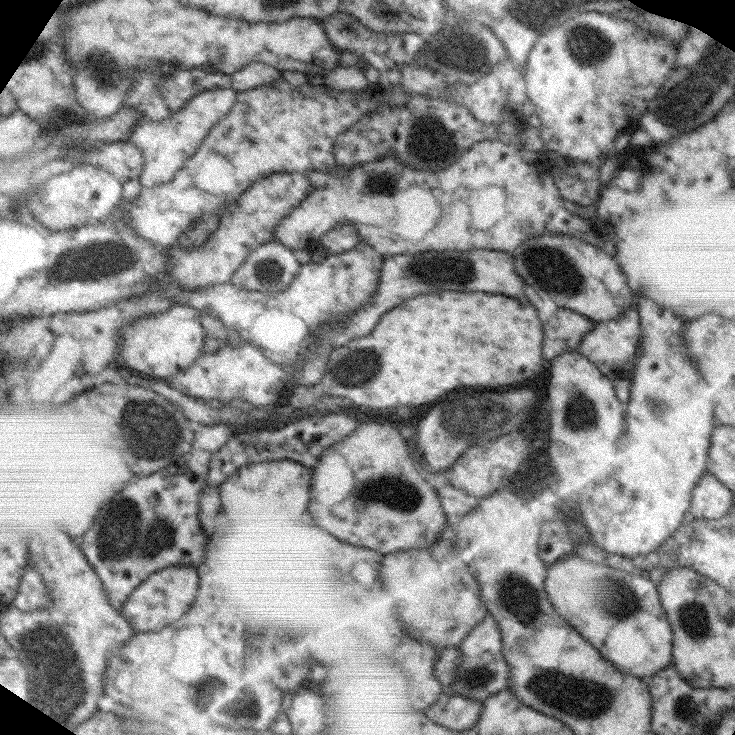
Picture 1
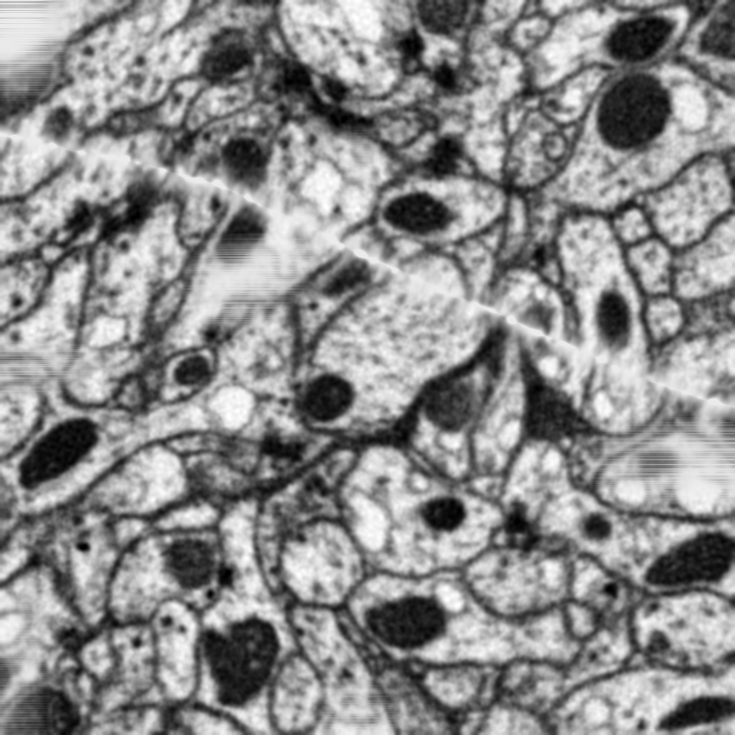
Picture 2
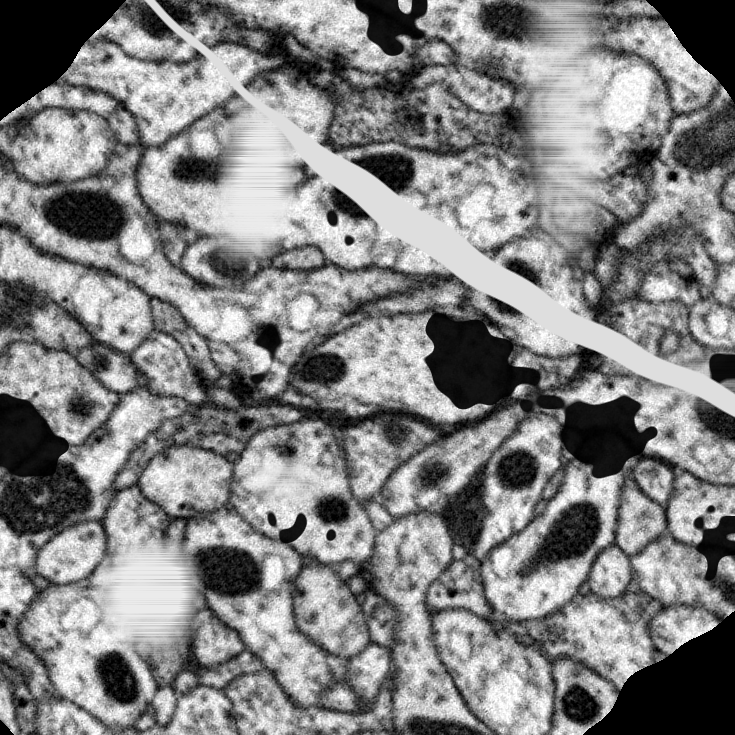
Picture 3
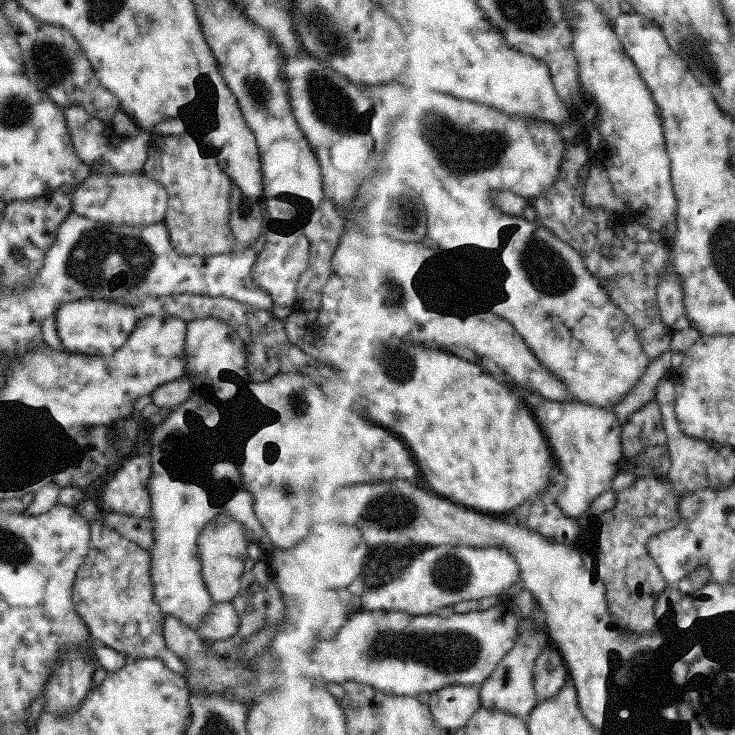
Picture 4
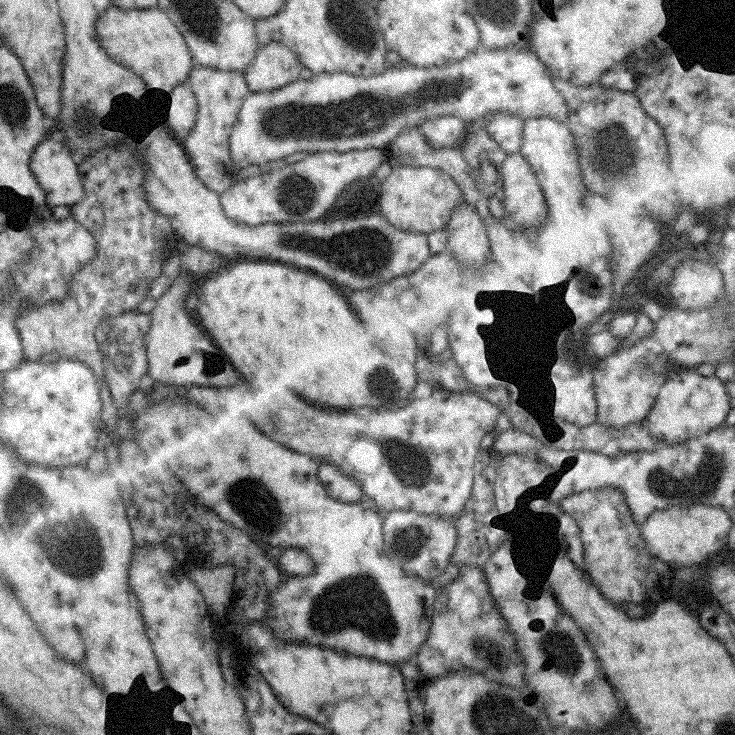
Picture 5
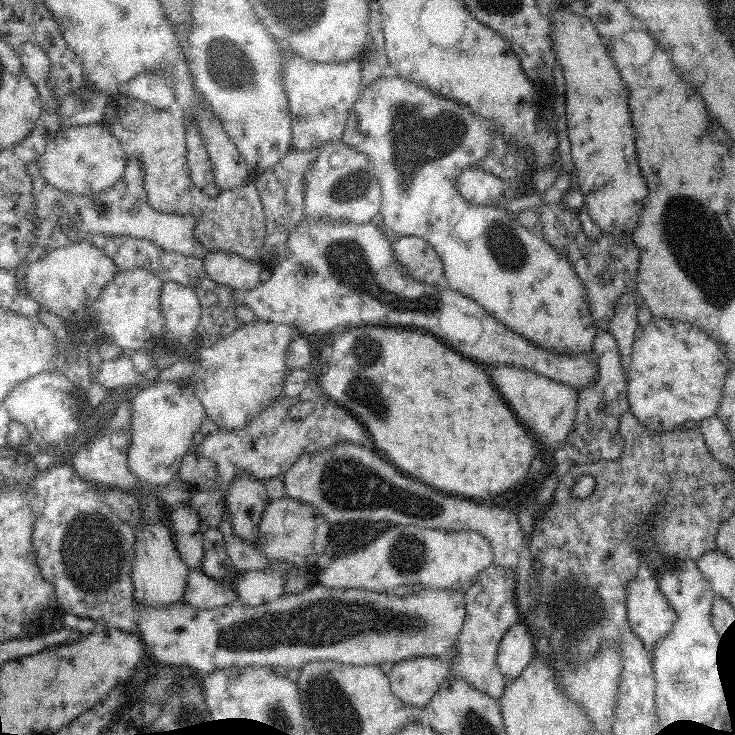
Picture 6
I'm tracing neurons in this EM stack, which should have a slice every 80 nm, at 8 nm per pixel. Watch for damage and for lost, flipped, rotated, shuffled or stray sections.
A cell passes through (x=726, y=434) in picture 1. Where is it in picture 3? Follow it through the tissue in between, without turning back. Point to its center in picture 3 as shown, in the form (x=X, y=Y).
(x=641, y=520)

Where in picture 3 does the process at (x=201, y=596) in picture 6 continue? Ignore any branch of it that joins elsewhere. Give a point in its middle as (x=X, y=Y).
(x=368, y=671)

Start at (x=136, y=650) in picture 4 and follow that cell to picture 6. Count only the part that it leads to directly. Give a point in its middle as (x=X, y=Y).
(x=83, y=549)

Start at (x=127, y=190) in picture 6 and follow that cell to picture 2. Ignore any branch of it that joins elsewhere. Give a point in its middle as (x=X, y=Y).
(x=243, y=637)

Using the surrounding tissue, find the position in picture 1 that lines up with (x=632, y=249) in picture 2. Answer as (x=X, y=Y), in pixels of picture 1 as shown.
(x=721, y=421)

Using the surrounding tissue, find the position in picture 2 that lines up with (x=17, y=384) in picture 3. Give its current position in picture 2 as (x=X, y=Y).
(x=138, y=597)

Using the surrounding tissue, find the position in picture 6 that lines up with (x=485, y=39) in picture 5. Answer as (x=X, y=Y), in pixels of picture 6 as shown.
(x=200, y=680)

